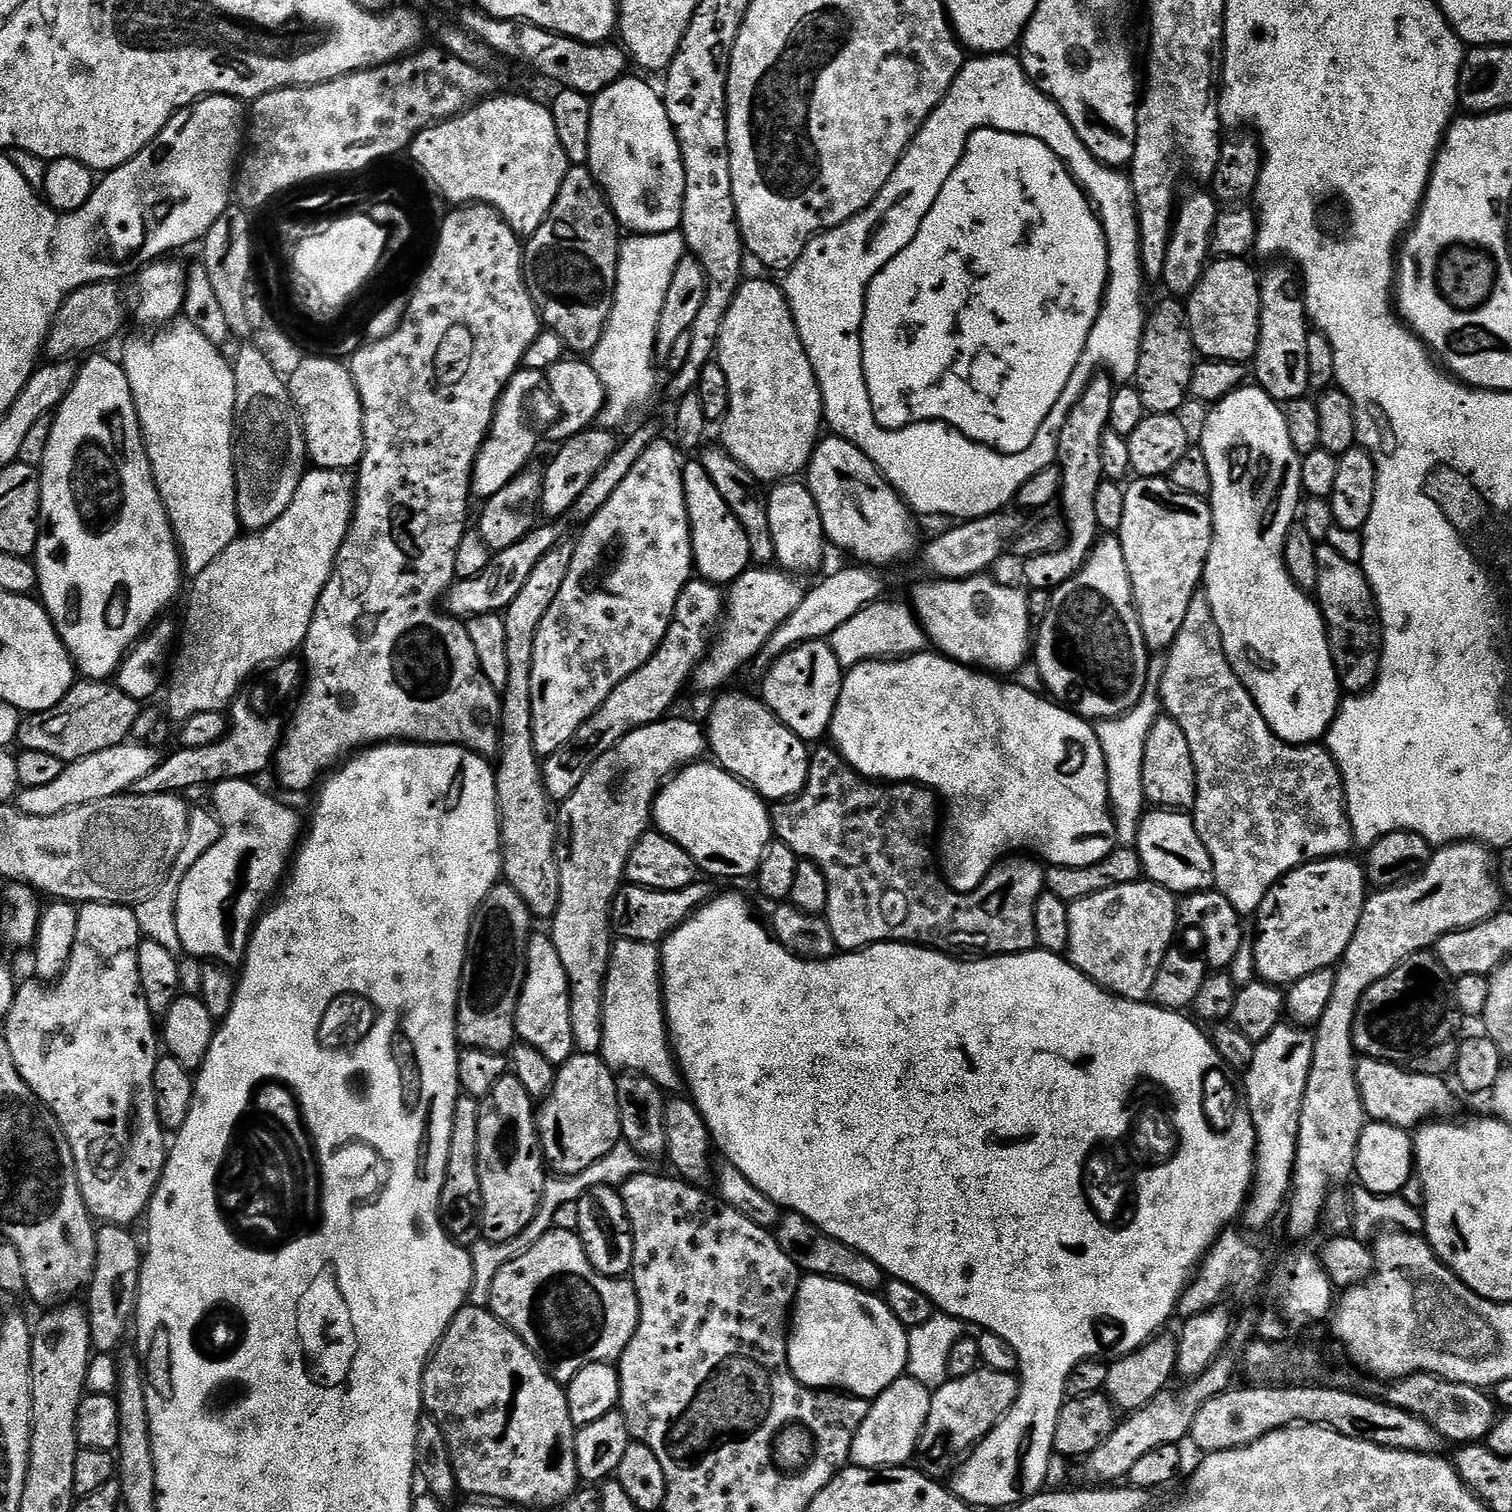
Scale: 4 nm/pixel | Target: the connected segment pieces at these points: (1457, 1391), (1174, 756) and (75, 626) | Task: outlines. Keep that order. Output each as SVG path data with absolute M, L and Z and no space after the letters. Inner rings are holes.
M1415 1372L1413 1376L1402 1376L1398 1380L1391 1381L1387 1388L1387 1403L1398 1406L1402 1410L1430 1422L1430 1426L1434 1426L1444 1436L1445 1441L1452 1443L1453 1440L1456 1446L1487 1441L1490 1430L1496 1425L1498 1408L1493 1397L1485 1389L1466 1386L1465 1384L1455 1384L1446 1378L1435 1376L1429 1372Z
M1161 714L1146 734L1146 754L1142 754L1142 790L1149 805L1160 810L1192 810L1196 807L1196 771L1186 733L1174 718Z
M92 354L83 365L79 365L76 373L76 381L66 398L60 403L52 416L52 429L50 440L46 442L46 454L44 460L38 465L40 473L40 537L34 563L36 566L36 579L40 590L40 600L56 633L62 638L62 642L68 647L68 653L72 655L72 663L75 671L81 677L90 680L107 681L119 669L124 661L126 653L137 640L141 639L161 619L164 607L180 592L180 576L182 577L182 561L180 549L176 543L176 535L172 532L172 523L164 509L162 498L156 489L156 480L152 476L152 463L148 461L148 451L144 449L144 437L140 435L140 423L134 406L134 398L130 390L130 382L126 378L123 367L116 364L104 354Z

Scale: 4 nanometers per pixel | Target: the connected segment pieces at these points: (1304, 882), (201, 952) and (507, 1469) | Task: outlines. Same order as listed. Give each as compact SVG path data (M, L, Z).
M1347 855L1329 856L1326 860L1314 860L1288 872L1266 894L1259 912L1255 913L1256 944L1251 945L1256 963L1256 975L1268 984L1287 986L1314 970L1322 970L1339 965L1354 930L1358 930L1358 918L1362 918L1364 902L1370 895L1370 884L1366 879L1363 863L1348 860Z
M251 779L221 780L211 789L210 808L220 821L220 840L197 855L194 866L190 866L176 892L178 938L182 938L182 949L189 957L203 958L225 966L243 965L244 957L248 955L248 938L252 934L252 925L256 923L273 893L281 887L301 839L299 814L279 804L274 797L267 796L262 789L252 784L255 783Z
M465 1306L450 1322L446 1334L440 1339L440 1344L432 1357L428 1359L428 1365L424 1368L424 1381L422 1382L422 1394L424 1395L424 1408L427 1415L433 1416L446 1438L448 1456L452 1460L452 1469L456 1475L456 1487L461 1493L469 1492L469 1497L483 1498L488 1502L507 1502L513 1506L521 1504L524 1508L552 1508L555 1509L570 1494L575 1492L578 1487L580 1475L578 1466L574 1458L574 1438L576 1437L577 1427L570 1418L570 1406L568 1405L568 1393L560 1385L552 1373L548 1371L544 1361L522 1342L514 1330L510 1330L500 1319L488 1308L473 1308Z

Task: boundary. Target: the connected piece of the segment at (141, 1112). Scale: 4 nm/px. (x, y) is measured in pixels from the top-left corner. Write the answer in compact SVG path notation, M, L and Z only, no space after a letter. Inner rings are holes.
M97 902L85 904L78 914L78 935L74 938L74 950L70 954L70 962L59 980L51 986L44 982L21 983L16 989L14 1004L10 1006L10 1014L2 1022L2 1034L6 1038L6 1046L10 1046L10 1058L14 1058L14 1066L18 1074L34 1090L34 1094L58 1118L62 1130L72 1147L74 1166L78 1174L78 1186L82 1190L84 1205L88 1207L89 1214L104 1224L119 1224L132 1226L136 1219L143 1217L148 1210L148 1203L156 1189L160 1175L164 1173L166 1163L166 1144L164 1148L164 1135L166 1129L160 1123L156 1109L156 1095L154 1094L154 1066L158 1059L158 1028L154 1023L152 1011L146 1006L144 991L140 985L138 974L138 946L141 942L140 927L135 911L126 904L106 904Z

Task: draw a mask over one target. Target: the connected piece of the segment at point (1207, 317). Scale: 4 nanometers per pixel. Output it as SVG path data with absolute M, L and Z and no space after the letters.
M1216 258L1211 261L1204 269L1204 277L1198 282L1198 286L1193 290L1192 295L1187 297L1186 307L1188 310L1188 329L1192 331L1192 341L1196 347L1197 353L1201 357L1210 360L1225 360L1226 362L1234 362L1235 364L1244 364L1251 361L1256 355L1256 347L1258 346L1258 338L1260 337L1260 281L1258 272L1248 265L1249 261L1244 258Z

